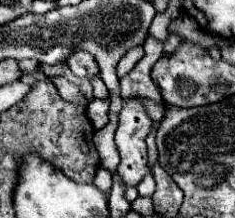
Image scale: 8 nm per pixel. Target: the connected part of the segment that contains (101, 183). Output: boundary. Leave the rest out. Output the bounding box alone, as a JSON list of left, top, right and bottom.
[94,167,112,193]

